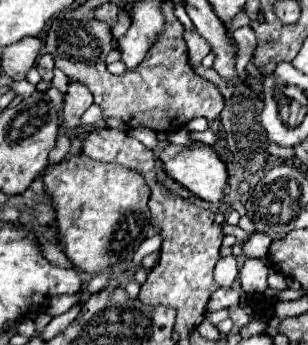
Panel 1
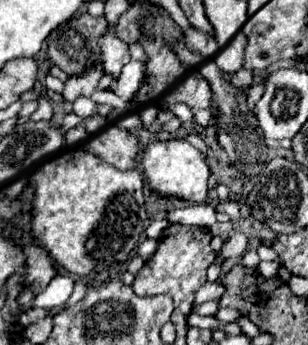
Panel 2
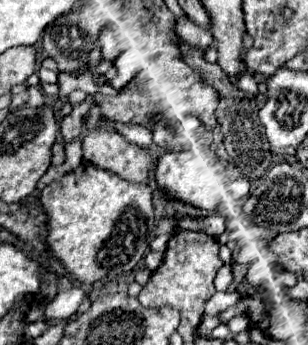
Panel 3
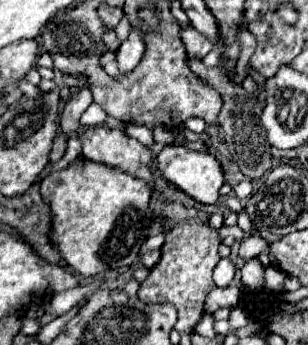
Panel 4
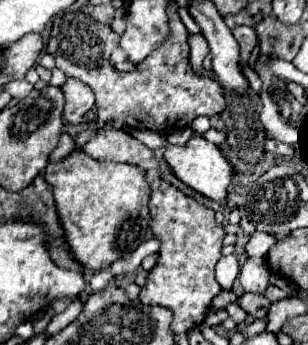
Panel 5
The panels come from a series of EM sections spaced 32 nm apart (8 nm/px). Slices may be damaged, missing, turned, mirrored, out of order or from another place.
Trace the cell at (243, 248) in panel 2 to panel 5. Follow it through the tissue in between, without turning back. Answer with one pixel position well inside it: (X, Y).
(261, 242)

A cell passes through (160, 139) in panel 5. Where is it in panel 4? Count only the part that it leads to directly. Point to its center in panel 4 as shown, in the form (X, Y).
(143, 134)

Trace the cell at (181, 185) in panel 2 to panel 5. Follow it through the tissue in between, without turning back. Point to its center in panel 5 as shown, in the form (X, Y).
(201, 165)

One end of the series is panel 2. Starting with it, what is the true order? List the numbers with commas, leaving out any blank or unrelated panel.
2, 3, 4, 1, 5

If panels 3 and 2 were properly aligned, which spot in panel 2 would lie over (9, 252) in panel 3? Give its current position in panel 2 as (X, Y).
(0, 238)

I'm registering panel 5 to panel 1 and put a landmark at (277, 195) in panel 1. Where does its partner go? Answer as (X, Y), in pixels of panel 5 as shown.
(277, 195)

